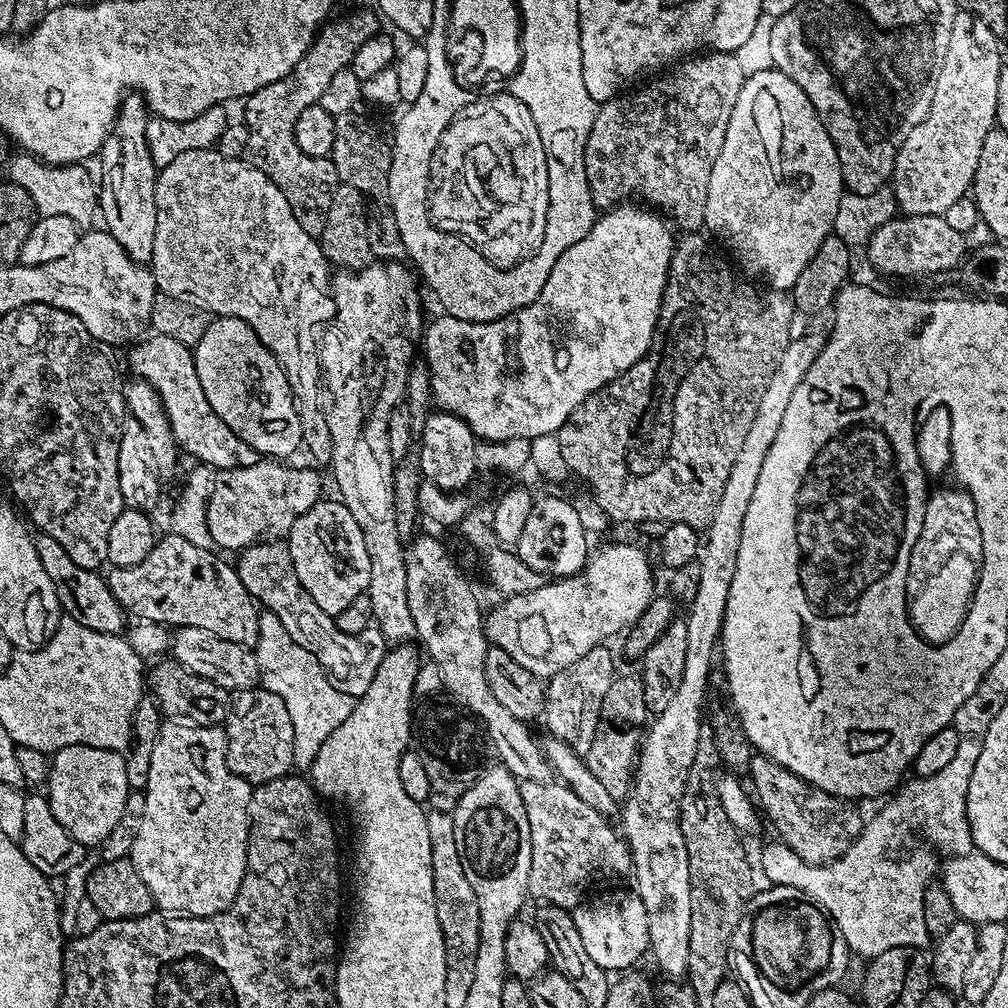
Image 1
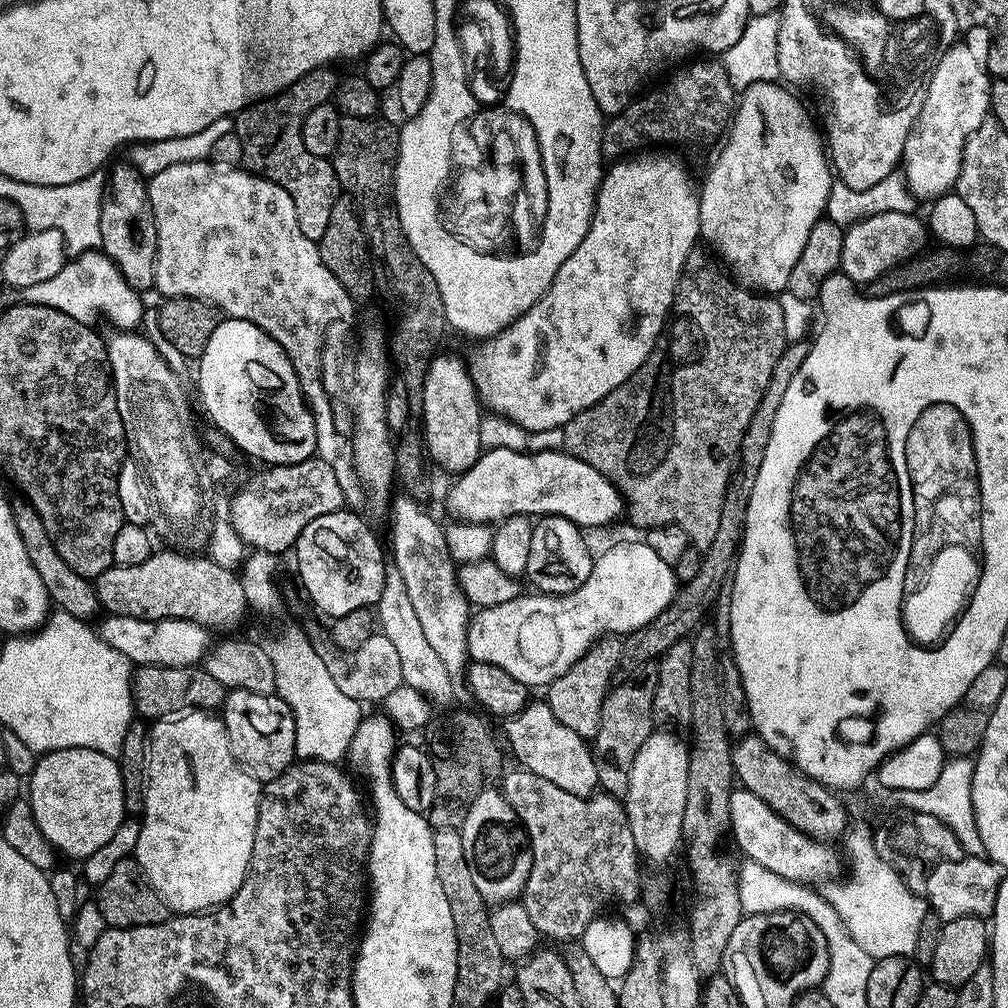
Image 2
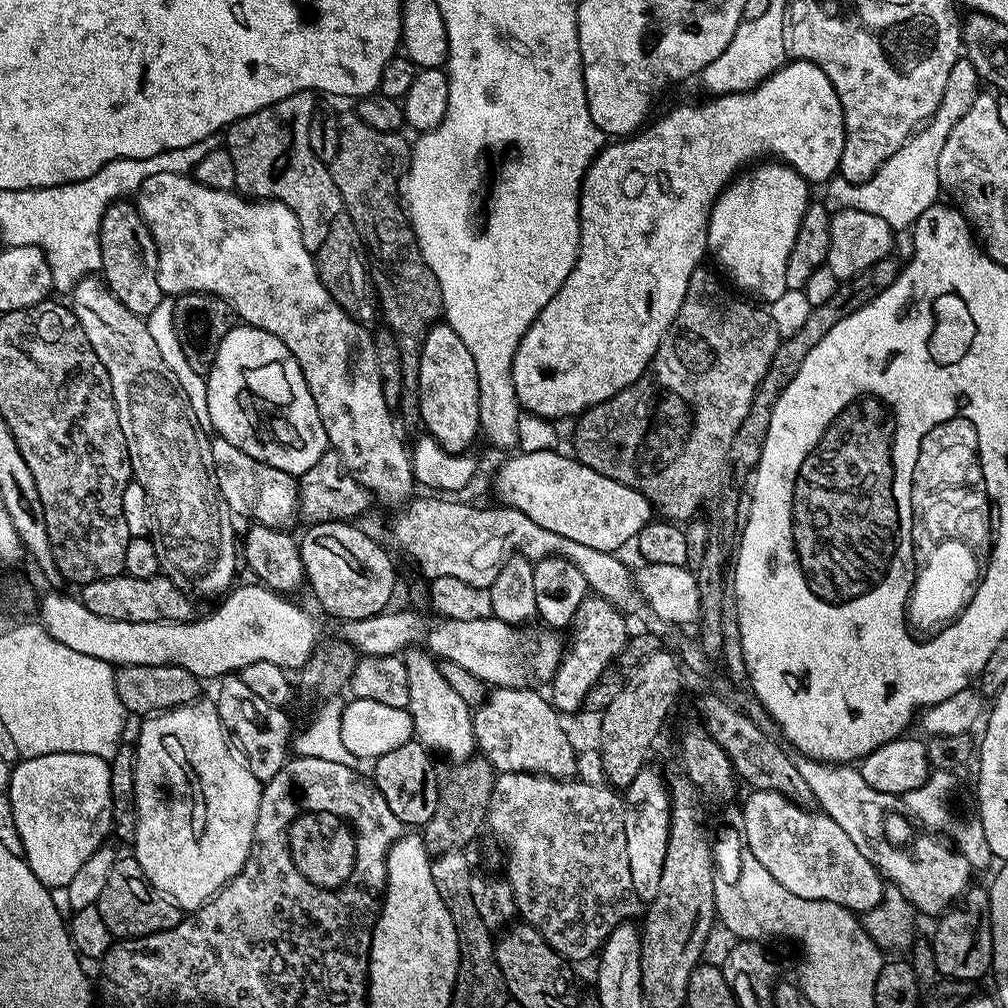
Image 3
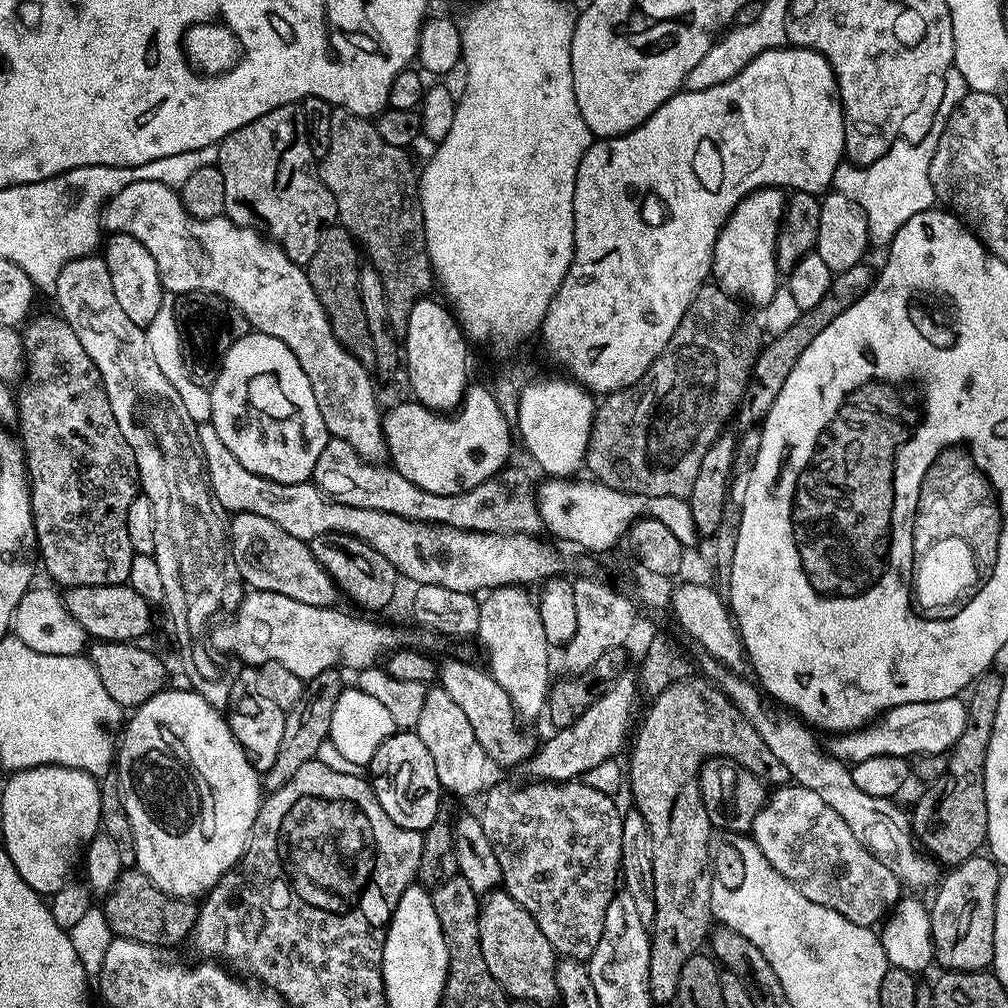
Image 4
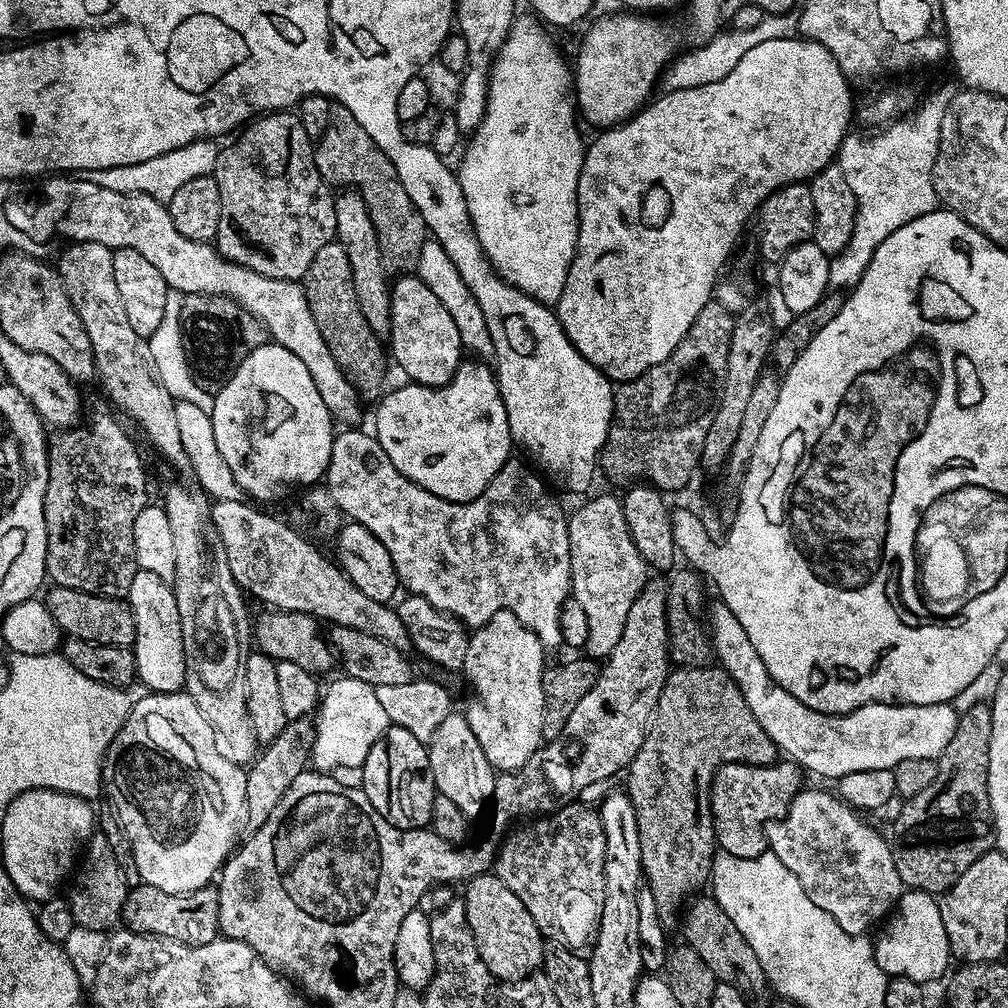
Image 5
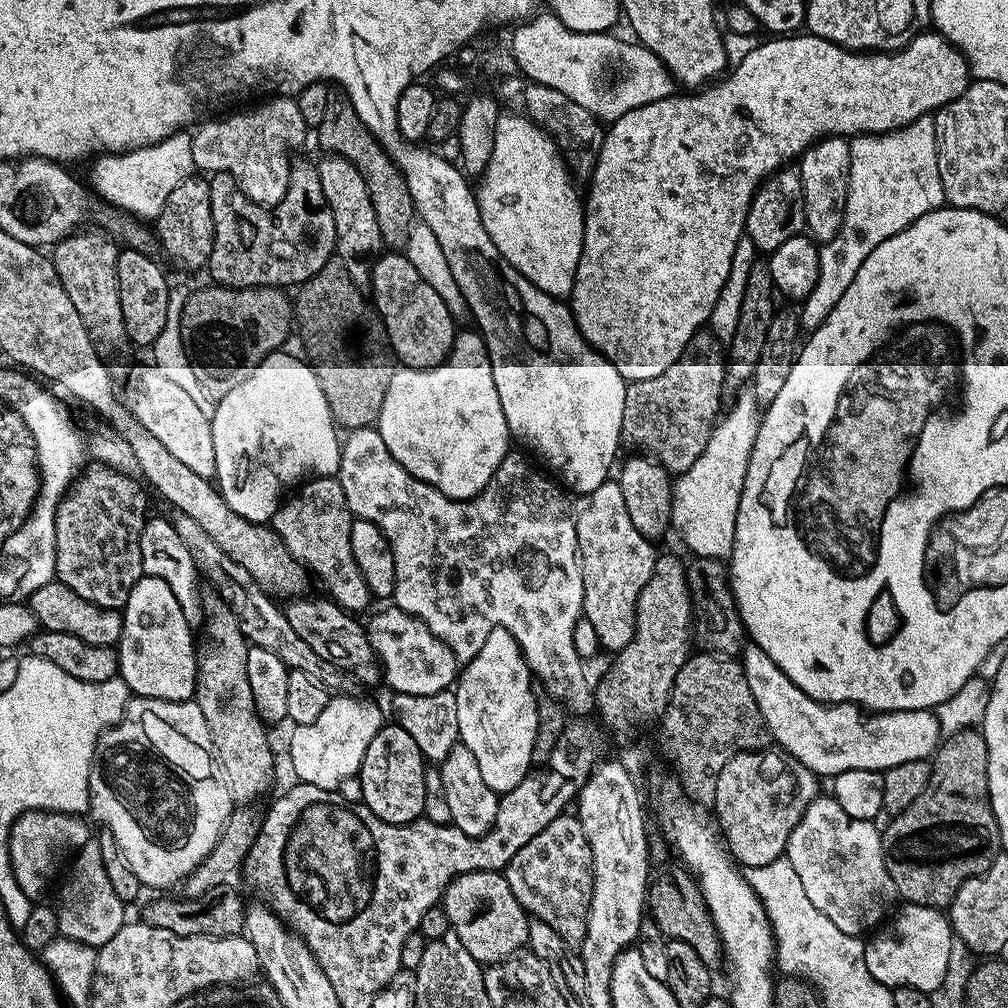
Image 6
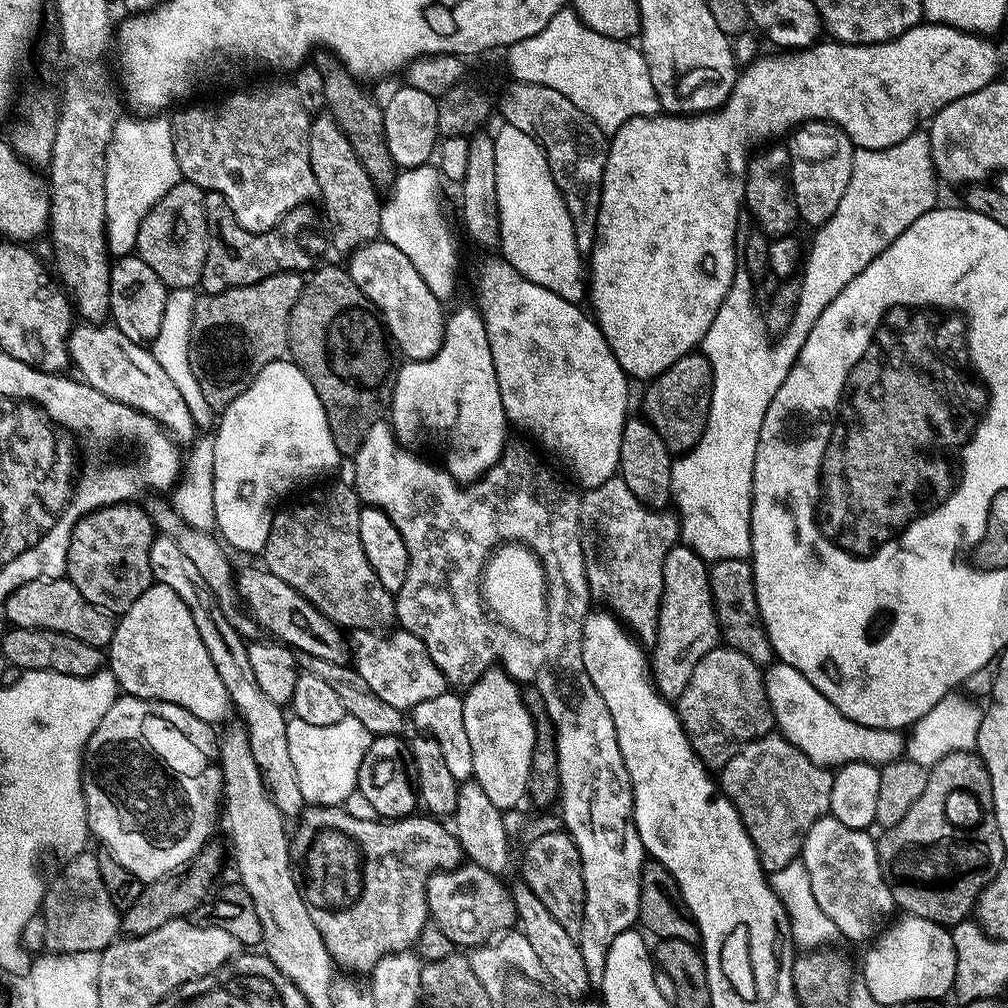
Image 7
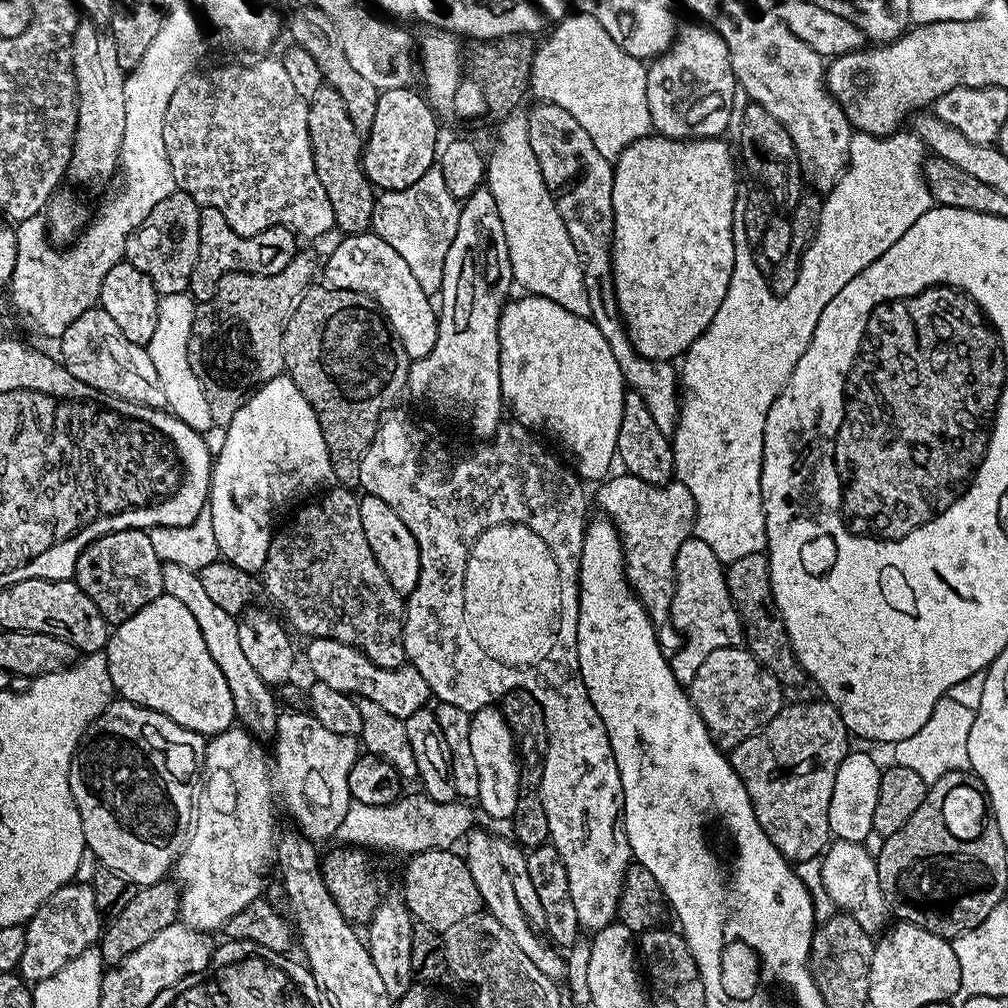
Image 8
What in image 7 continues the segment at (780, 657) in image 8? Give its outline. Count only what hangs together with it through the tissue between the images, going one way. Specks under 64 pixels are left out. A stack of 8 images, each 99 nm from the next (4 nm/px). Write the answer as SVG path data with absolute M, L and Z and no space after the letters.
M742 558L714 560L711 561L708 569L708 577L710 578L712 605L720 623L720 635L723 643L729 648L746 654L758 665L767 666L773 663L772 643L760 617L751 563Z

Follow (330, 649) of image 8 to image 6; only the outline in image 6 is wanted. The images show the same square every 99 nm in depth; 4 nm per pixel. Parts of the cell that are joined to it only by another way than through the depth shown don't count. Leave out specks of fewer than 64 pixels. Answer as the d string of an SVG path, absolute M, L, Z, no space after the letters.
M395 606L384 608L377 616L371 616L366 620L370 646L374 646L376 656L380 659L383 683L388 683L393 693L425 696L447 692L455 685L458 679L456 655L421 620Z

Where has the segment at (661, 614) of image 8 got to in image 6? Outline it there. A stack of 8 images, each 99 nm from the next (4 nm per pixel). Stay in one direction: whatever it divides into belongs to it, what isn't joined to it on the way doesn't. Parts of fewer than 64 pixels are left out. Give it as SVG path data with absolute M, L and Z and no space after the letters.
M609 482L598 486L598 490L583 493L575 501L576 517L576 555L580 557L580 573L584 587L583 619L594 626L598 634L598 642L606 653L615 654L622 651L634 638L636 633L636 603L642 594L646 582L650 582L650 574L654 574L654 562L658 555L657 545L638 532L634 522L630 522L630 514L626 511L626 498L622 498L619 483Z

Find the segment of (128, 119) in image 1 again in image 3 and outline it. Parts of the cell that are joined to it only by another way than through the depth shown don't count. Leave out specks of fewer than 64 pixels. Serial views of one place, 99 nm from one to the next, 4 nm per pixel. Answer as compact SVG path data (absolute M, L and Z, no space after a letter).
M121 198L106 210L100 227L100 253L102 279L118 302L135 316L149 316L162 298L158 286L158 254L152 231L140 217L135 203Z

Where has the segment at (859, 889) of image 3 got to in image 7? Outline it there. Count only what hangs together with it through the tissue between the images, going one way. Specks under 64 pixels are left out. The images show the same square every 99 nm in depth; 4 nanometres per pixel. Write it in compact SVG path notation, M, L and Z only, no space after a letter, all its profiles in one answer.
M826 815L818 818L814 826L804 835L804 846L800 850L799 859L804 861L806 874L810 874L810 887L814 889L814 902L822 906L826 918L834 922L837 933L848 940L864 940L871 942L888 927L894 916L896 903L884 881L884 875L878 862L876 853L876 840L871 831L863 828L851 828L838 818Z

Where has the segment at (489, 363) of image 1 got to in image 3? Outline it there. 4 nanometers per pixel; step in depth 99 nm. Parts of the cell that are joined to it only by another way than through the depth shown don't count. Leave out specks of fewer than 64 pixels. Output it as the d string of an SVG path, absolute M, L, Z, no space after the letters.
M792 60L785 63L784 67L772 76L766 77L757 88L751 88L749 92L731 92L725 96L712 96L705 104L684 104L681 108L674 109L669 116L654 120L643 130L627 138L617 139L601 148L599 154L592 160L592 165L586 170L580 185L580 253L576 255L576 264L570 270L566 282L562 282L558 294L554 294L554 298L546 302L536 321L528 327L514 354L512 363L514 390L516 399L519 400L521 409L525 413L541 416L543 420L549 422L559 421L559 416L579 417L581 412L593 408L603 400L608 400L623 388L628 388L647 370L653 354L658 350L662 338L668 332L668 327L674 322L686 298L686 290L690 286L690 278L694 270L701 267L703 260L700 259L708 252L708 213L712 211L712 205L715 204L721 192L728 187L741 169L761 158L779 158L792 167L800 177L807 180L809 185L816 186L820 183L823 185L837 175L844 149L844 111L838 94L822 69L817 64L811 64L805 60Z

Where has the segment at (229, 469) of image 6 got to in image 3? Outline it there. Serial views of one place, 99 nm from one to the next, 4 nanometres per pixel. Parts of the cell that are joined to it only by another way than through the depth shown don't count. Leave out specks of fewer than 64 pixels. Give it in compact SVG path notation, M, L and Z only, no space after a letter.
M235 326L229 330L217 346L216 357L206 379L211 431L216 432L219 439L230 442L230 446L238 446L242 454L250 454L250 458L258 458L258 462L266 462L266 466L274 466L299 478L329 451L318 406L314 406L314 398L298 362L284 350L284 343L266 330L251 326Z

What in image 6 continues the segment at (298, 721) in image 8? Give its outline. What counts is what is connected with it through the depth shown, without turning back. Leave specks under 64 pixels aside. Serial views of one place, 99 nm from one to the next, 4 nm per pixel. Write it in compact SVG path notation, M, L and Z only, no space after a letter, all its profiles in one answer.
M348 694L333 695L324 710L314 722L297 725L290 738L290 762L301 783L318 786L319 789L335 791L344 778L356 776L359 773L362 758L366 749L373 741L375 734L384 725L381 710L370 700L344 696Z

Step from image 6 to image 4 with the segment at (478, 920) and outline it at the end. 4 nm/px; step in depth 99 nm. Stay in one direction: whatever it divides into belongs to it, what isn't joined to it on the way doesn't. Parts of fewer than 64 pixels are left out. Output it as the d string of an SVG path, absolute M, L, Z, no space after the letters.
M503 890L487 893L480 909L480 945L486 970L494 974L501 988L513 1001L526 1000L534 1006L556 1004L560 999L556 966L558 953L538 930L538 922Z

